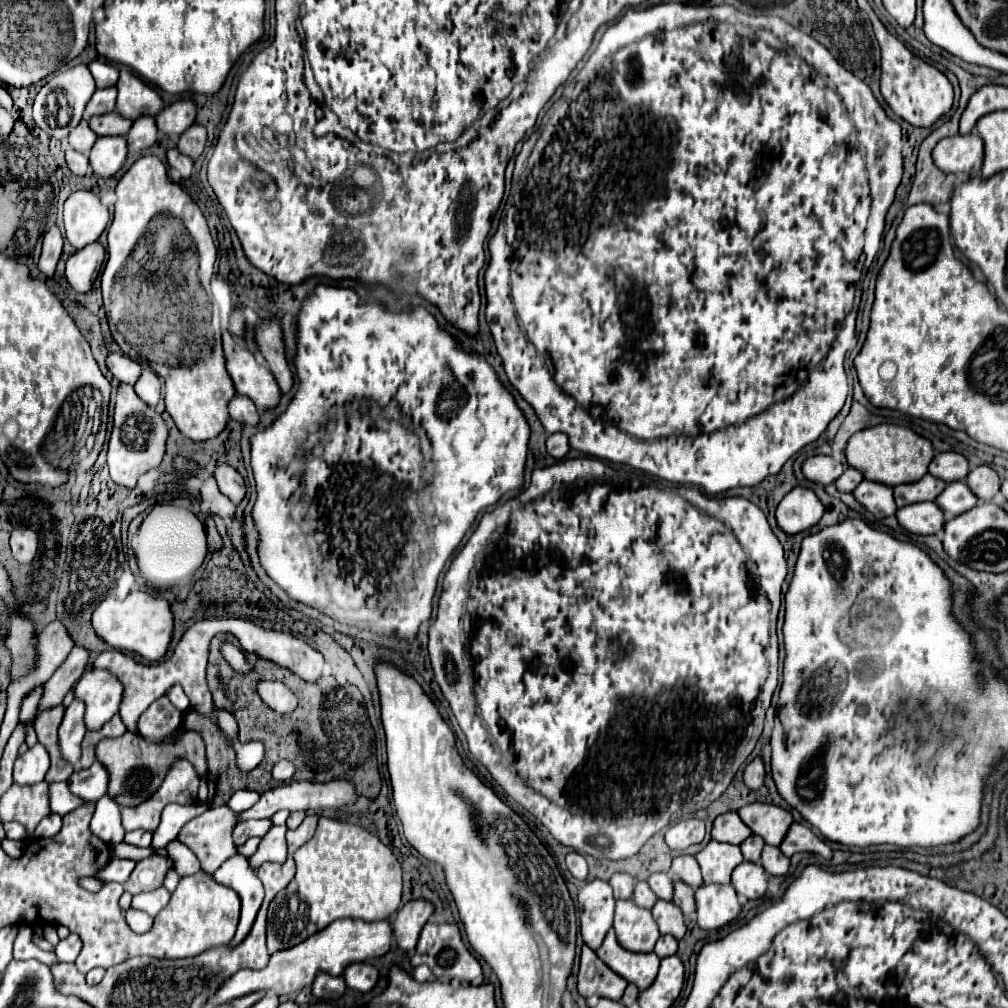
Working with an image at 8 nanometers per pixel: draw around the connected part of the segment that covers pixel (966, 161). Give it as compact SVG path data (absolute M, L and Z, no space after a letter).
M977 132L943 138L933 148L933 162L939 170L945 172L963 172L967 176L977 176L983 164L983 140Z

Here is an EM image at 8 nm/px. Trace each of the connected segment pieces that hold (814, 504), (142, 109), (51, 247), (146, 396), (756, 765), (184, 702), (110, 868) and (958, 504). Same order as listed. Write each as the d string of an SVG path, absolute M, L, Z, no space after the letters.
M793 488L777 506L777 522L787 534L809 530L819 522L825 508L811 488Z
M129 68L121 70L121 78L117 82L117 112L125 118L137 120L141 114L155 116L163 108L163 98L155 88L147 86L135 72Z
M51 226L51 230L43 238L43 252L41 252L41 258L39 258L39 270L41 270L41 274L53 276L55 266L57 266L57 262L61 258L61 252L63 252L61 232L59 232L57 226Z
M143 368L139 380L135 382L135 392L143 402L149 402L149 406L157 406L161 398L161 378L151 368Z
M755 758L751 764L747 764L747 768L743 770L743 782L749 790L759 790L763 786L763 778L765 778L765 768L763 768L763 760Z
M179 684L169 688L169 694L167 694L167 698L169 698L169 700L171 700L171 704L173 704L175 708L179 708L181 712L185 712L185 710L189 708L189 698L187 698L187 694L183 692L183 688L181 688Z
M111 860L97 872L97 878L101 880L105 878L109 882L125 882L133 868L135 868L133 860Z
M965 480L947 484L947 488L935 500L947 516L959 516L977 504L977 496L969 490Z

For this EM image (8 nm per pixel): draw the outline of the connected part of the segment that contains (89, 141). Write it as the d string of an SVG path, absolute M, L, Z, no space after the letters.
M83 118L81 124L79 124L77 128L73 128L71 134L69 134L69 144L71 144L71 148L75 148L77 152L83 152L83 154L89 154L89 150L91 150L93 144L95 144L95 140L97 140L97 134L89 128L89 124L87 124L85 118Z

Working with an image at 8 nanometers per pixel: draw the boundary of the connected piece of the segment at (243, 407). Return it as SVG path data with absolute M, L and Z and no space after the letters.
M243 396L233 398L233 402L229 402L229 414L233 420L237 420L243 426L257 426L259 424L257 408L253 406L253 402L249 402L249 398L243 398Z

